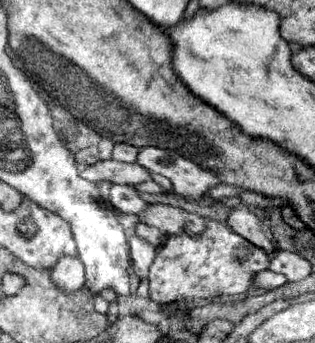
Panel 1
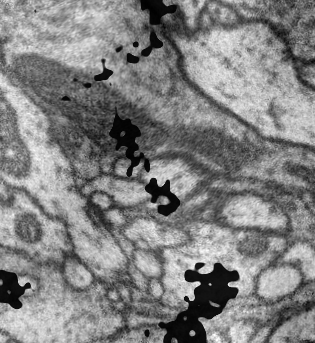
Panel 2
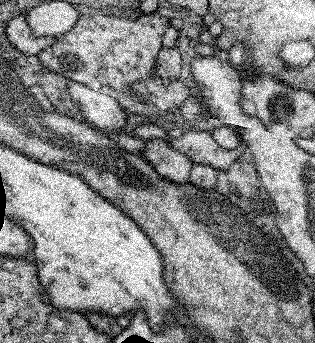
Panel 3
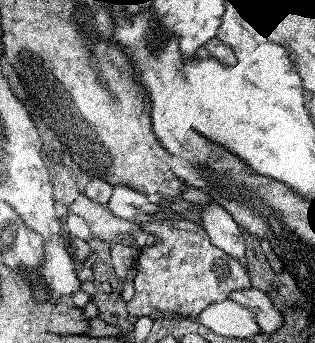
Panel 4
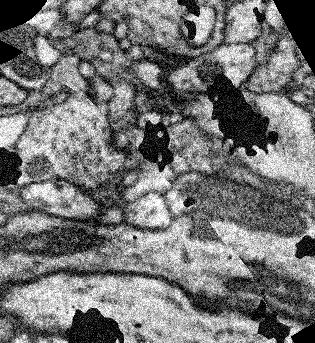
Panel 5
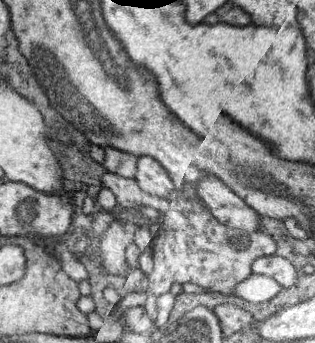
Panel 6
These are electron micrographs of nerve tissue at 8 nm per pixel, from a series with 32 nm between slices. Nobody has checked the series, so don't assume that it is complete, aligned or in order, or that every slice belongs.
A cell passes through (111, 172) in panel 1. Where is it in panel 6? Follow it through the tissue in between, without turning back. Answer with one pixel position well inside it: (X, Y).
(130, 196)

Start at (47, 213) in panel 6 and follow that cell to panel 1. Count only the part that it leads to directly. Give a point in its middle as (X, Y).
(40, 237)

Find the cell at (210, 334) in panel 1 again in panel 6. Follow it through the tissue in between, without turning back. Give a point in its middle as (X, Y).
(233, 317)

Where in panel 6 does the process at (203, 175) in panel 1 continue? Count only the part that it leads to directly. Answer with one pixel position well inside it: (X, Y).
(153, 178)

